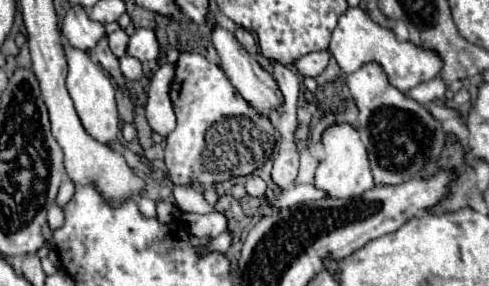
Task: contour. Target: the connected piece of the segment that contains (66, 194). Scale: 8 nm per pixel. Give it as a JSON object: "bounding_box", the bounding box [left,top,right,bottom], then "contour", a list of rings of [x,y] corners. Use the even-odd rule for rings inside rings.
{"bounding_box":[57,178,75,206],"contour":[[[65,178],[65,180],[63,180],[63,184],[61,184],[61,188],[59,188],[57,204],[59,204],[59,206],[67,204],[67,202],[73,198],[73,194],[75,194],[75,182],[73,182],[73,180],[69,180],[69,178]]]}

